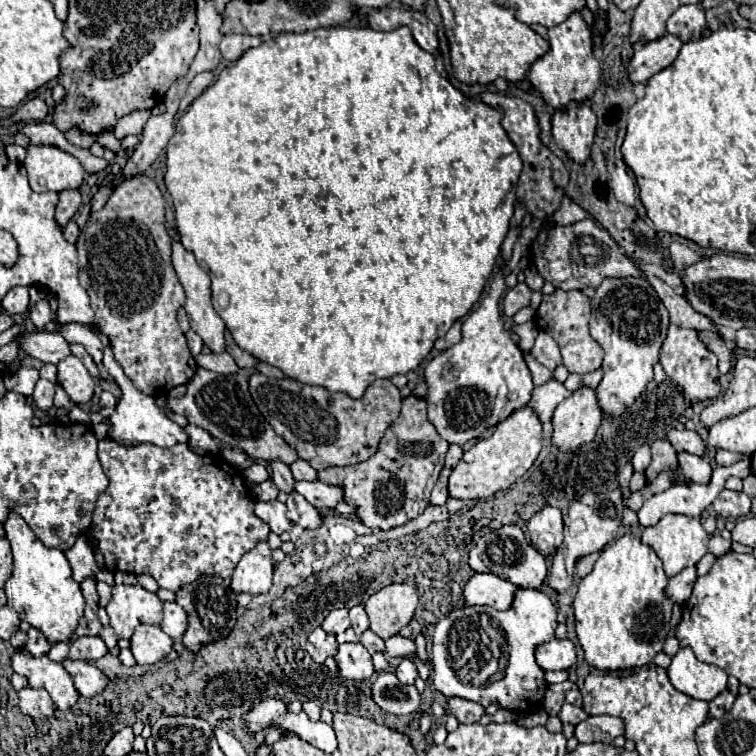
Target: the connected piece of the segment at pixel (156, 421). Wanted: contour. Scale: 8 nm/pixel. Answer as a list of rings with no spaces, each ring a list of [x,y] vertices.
[[[110,346],[104,348],[104,362],[102,364],[106,366],[106,370],[110,372],[110,376],[120,386],[122,398],[118,400],[118,404],[114,408],[114,414],[108,418],[108,422],[100,422],[100,424],[94,424],[92,426],[92,432],[94,432],[94,436],[98,440],[110,438],[110,440],[114,440],[114,442],[118,442],[122,446],[136,446],[136,444],[142,444],[142,442],[150,442],[150,444],[164,446],[164,448],[188,440],[186,432],[176,422],[172,422],[166,414],[162,414],[162,410],[154,404],[154,398],[152,396],[146,396],[146,394],[142,394],[140,390],[134,388],[132,380],[128,380],[128,376],[120,368],[120,364],[116,364]]]

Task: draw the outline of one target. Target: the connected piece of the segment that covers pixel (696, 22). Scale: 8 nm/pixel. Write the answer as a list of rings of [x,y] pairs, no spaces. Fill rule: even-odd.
[[[680,6],[666,22],[666,32],[678,36],[682,42],[700,38],[706,26],[704,10],[700,6]]]

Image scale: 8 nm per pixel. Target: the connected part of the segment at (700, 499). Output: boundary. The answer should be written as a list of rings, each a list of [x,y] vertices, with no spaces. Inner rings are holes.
[[[744,458],[744,460],[738,460],[730,466],[716,466],[712,470],[712,478],[708,484],[696,484],[696,482],[684,482],[684,484],[674,484],[672,488],[660,492],[660,494],[654,494],[652,498],[648,498],[644,502],[644,506],[638,510],[638,518],[640,518],[640,524],[642,526],[652,526],[656,524],[664,514],[686,514],[686,516],[692,516],[692,518],[698,518],[700,512],[704,508],[708,508],[714,498],[724,490],[724,482],[730,478],[730,476],[738,476],[738,478],[746,478],[752,474],[752,464],[750,464],[750,458]]]

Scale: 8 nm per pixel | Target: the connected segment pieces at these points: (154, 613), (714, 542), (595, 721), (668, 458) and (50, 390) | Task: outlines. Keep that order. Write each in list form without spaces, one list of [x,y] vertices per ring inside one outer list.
[[[120,584],[114,586],[106,612],[114,632],[130,640],[138,624],[160,624],[164,610],[162,600],[154,592],[144,590],[140,584]]]
[[[720,534],[718,536],[710,536],[710,552],[714,556],[722,556],[722,554],[730,552],[730,540],[724,540]]]
[[[588,716],[584,722],[576,724],[578,742],[610,744],[622,732],[624,732],[624,724],[620,718],[614,718],[614,716]]]
[[[656,440],[650,444],[652,448],[652,464],[646,468],[646,478],[654,480],[662,470],[674,468],[678,464],[676,450],[666,440]]]
[[[38,380],[36,382],[36,388],[34,388],[34,406],[40,408],[40,410],[50,410],[54,404],[52,404],[52,398],[54,398],[54,384],[48,382],[48,380]]]

